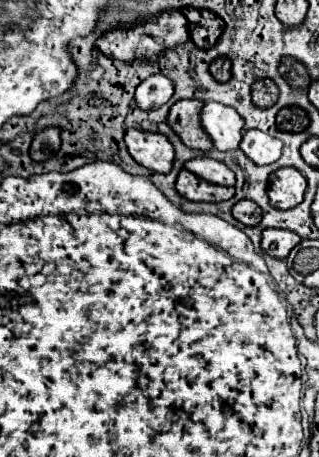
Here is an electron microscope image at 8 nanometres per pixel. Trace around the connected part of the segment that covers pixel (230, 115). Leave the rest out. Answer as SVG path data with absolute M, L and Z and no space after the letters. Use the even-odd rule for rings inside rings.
M207 103L201 113L201 123L219 151L233 151L239 147L245 121L233 107L223 103Z

